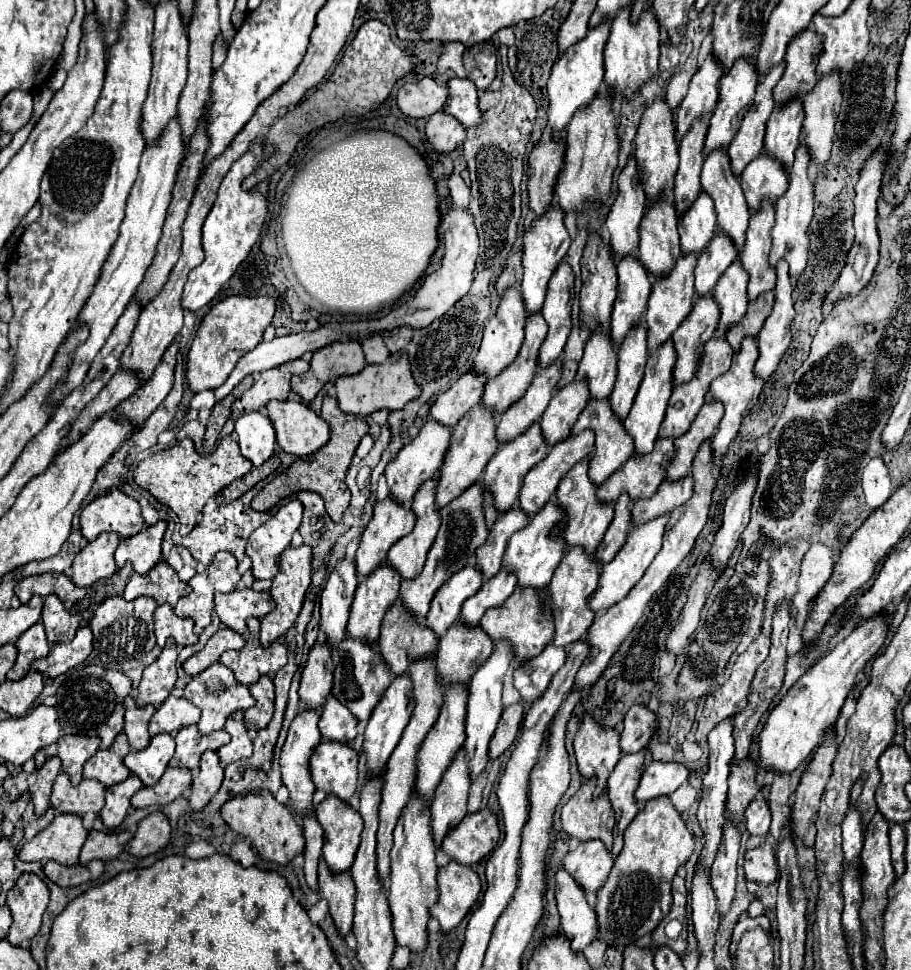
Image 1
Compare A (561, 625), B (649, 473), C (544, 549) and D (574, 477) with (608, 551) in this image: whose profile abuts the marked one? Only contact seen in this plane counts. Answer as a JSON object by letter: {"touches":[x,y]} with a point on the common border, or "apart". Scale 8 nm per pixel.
{"A":{"touches":[597,561]},"B":{"touches":[627,497]},"C":"apart","D":{"touches":[606,528]}}

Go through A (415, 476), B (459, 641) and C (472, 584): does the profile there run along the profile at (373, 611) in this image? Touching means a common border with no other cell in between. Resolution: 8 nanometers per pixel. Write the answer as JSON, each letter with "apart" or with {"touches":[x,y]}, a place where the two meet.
{"A":"apart","B":"apart","C":"apart"}

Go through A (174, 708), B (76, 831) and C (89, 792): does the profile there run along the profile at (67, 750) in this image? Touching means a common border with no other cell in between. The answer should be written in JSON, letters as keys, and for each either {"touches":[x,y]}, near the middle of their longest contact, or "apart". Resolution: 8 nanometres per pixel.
{"A":"apart","B":"apart","C":{"touches":[70,779]}}

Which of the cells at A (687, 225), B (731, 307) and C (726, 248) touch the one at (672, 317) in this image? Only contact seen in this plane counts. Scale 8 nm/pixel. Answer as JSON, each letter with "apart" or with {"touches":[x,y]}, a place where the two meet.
{"A":{"touches":[689,253]},"B":"apart","C":{"touches":[693,275]}}

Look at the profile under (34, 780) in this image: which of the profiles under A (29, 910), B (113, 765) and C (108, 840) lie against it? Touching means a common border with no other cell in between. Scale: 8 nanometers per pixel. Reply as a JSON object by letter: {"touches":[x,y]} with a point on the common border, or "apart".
{"A":"apart","B":"apart","C":"apart"}

